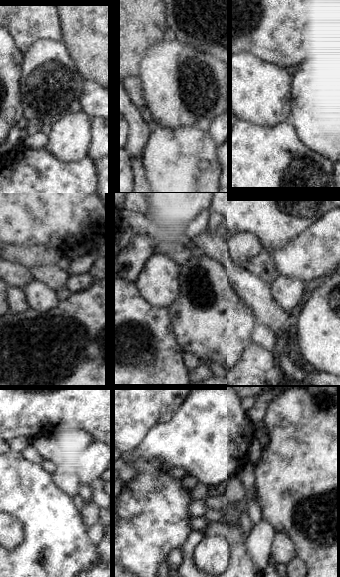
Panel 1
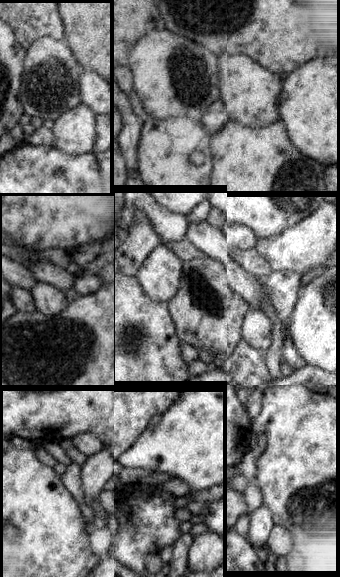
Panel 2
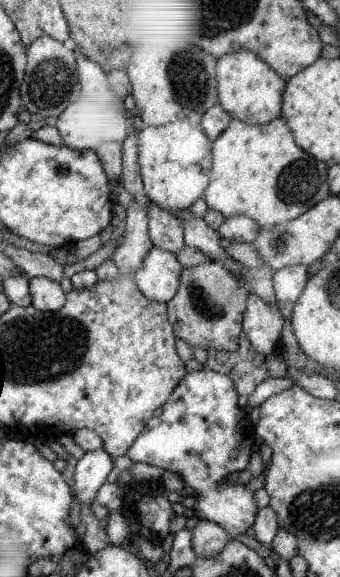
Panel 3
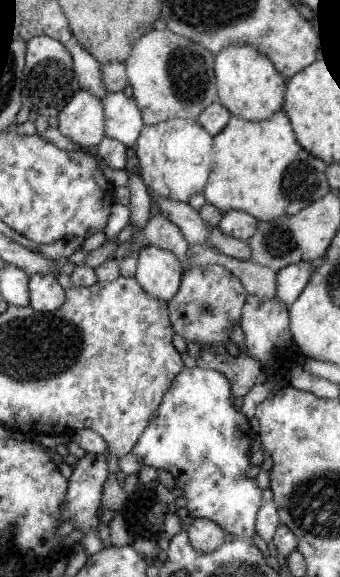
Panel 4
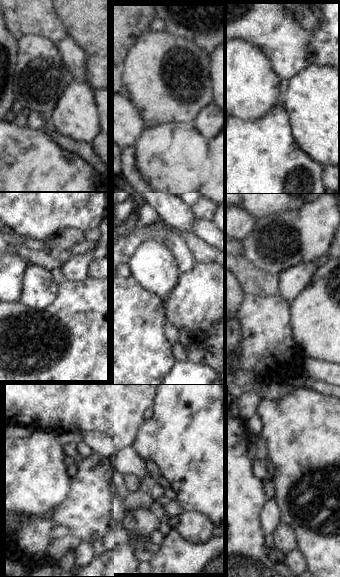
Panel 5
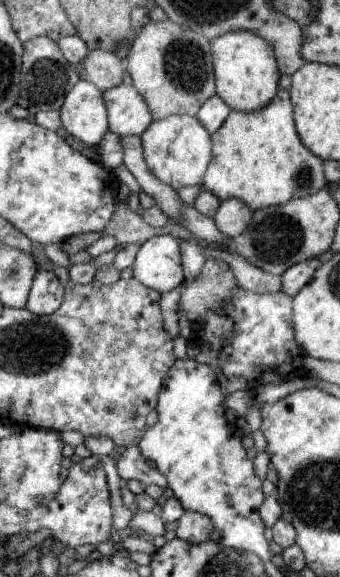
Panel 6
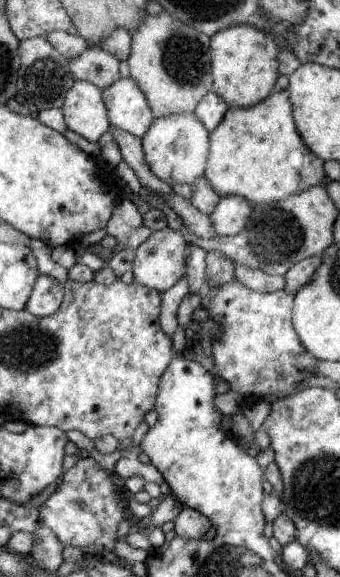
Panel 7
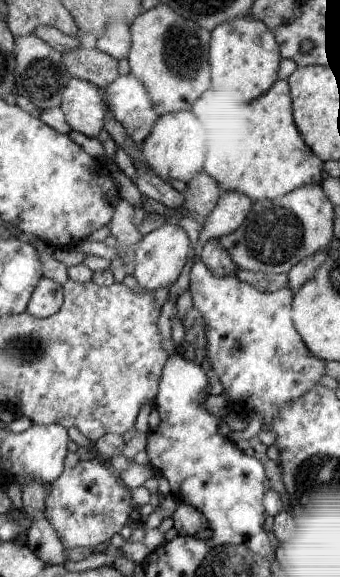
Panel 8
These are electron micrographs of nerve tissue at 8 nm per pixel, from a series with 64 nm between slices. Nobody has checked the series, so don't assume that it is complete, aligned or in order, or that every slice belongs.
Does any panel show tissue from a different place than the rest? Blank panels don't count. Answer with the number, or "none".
none

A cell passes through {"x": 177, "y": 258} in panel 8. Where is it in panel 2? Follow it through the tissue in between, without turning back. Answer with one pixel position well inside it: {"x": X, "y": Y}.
{"x": 159, "y": 276}

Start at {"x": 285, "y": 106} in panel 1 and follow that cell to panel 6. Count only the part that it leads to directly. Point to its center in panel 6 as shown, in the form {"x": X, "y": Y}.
{"x": 247, "y": 72}

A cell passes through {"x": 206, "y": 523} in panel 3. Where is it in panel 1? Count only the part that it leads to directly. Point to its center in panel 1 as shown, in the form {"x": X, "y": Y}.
{"x": 211, "y": 553}

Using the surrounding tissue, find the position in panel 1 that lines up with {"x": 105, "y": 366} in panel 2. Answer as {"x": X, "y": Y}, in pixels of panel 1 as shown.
{"x": 95, "y": 362}

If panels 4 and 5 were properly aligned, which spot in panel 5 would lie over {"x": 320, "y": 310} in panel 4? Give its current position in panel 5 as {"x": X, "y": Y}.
{"x": 320, "y": 311}

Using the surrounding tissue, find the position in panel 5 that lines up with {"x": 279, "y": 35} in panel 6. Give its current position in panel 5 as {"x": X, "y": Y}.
{"x": 276, "y": 39}

